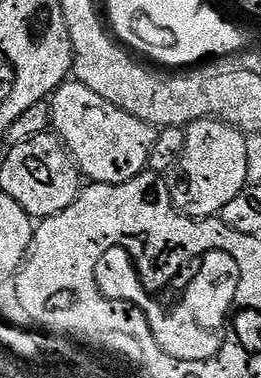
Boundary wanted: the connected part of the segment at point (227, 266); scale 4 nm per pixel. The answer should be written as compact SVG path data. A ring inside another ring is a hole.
M123 244L111 247L96 263L95 280L101 295L140 309L151 326L156 344L177 361L213 358L225 341L239 286L239 266L235 258L223 250L195 254L167 282L163 282L163 276L143 274L137 262L137 256Z

